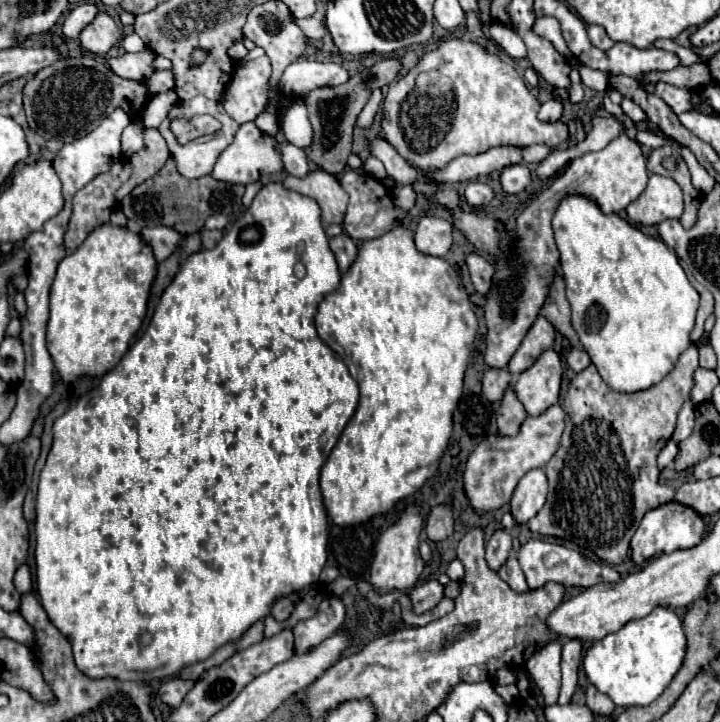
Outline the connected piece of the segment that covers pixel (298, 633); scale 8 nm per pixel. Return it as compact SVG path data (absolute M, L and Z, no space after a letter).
M326 597L318 609L318 613L306 621L300 621L294 633L294 653L308 653L312 647L320 645L324 639L332 637L344 623L344 603L338 597Z

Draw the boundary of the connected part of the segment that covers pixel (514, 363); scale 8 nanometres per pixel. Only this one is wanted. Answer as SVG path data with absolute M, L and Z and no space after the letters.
M538 317L536 323L532 325L532 329L528 331L528 335L524 337L522 345L518 347L518 351L514 353L514 357L510 359L510 365L508 369L512 373L522 373L524 369L532 367L534 361L540 357L540 353L544 349L550 349L552 343L554 343L554 327L552 323L546 319L546 317Z

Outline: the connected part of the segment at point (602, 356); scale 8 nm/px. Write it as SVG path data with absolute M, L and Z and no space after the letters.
M580 195L568 197L560 203L552 227L562 255L560 265L568 287L566 297L572 305L572 325L600 377L618 393L636 393L660 383L674 369L680 353L692 345L690 331L694 327L700 299L680 267L676 253L662 241L632 227L620 215L600 213L594 201Z

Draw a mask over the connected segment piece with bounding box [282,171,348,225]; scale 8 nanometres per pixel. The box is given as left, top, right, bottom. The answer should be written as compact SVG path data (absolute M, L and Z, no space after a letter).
M314 171L310 175L306 175L304 179L288 175L286 181L282 181L282 183L290 191L312 197L322 209L322 223L324 225L344 221L346 205L348 205L348 193L344 193L338 179L332 177L330 173Z

